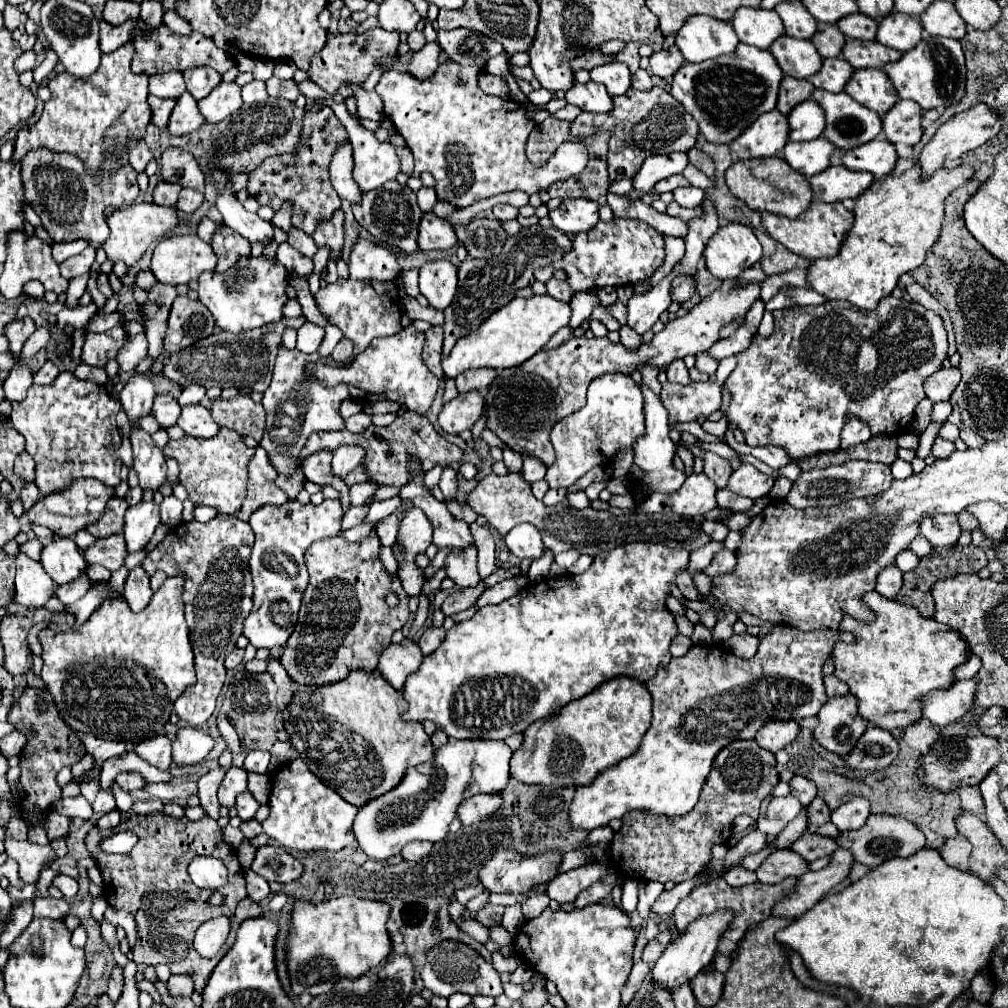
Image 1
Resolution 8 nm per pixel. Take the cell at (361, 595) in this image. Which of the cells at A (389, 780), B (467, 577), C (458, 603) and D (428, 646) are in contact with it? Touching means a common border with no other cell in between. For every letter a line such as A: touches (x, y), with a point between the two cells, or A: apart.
A: touches (340, 679)
B: apart
C: apart
D: apart

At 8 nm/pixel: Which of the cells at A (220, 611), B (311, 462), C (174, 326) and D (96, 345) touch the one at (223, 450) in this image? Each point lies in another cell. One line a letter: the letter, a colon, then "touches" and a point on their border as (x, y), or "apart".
A: touches (246, 487)
B: apart
C: apart
D: apart

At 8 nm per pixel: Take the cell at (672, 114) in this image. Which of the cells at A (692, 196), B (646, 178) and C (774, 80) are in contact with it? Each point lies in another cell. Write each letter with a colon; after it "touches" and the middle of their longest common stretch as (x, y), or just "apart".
A: apart
B: touches (658, 154)
C: touches (685, 111)

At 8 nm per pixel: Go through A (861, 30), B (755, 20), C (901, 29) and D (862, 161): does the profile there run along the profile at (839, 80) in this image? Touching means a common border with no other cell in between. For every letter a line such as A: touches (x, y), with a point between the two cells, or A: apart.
A: apart
B: apart
C: apart
D: apart

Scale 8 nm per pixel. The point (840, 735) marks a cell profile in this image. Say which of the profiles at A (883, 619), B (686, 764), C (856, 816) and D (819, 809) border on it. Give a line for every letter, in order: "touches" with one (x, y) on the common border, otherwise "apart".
A: touches (858, 708)
B: touches (821, 706)
C: apart
D: apart

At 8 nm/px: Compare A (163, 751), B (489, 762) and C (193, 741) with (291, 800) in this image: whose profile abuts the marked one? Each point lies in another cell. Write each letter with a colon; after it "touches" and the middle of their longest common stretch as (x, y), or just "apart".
A: apart
B: touches (353, 829)
C: apart

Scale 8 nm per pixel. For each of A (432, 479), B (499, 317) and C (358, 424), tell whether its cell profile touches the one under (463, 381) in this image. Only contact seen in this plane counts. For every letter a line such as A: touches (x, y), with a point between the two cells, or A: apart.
A: apart
B: touches (475, 368)
C: apart

